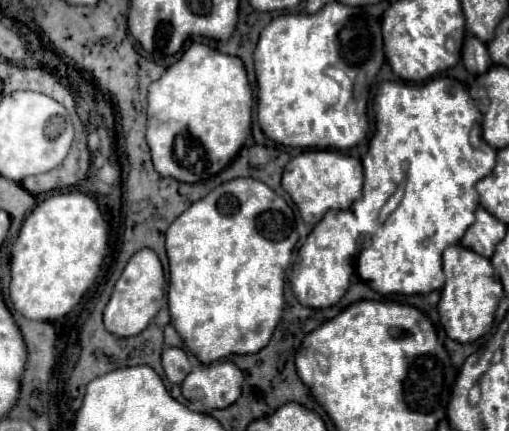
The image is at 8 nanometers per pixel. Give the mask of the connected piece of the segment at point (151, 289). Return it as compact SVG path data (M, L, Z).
M148 247L134 253L132 259L128 261L128 265L124 267L120 279L116 281L108 305L104 307L106 329L118 337L132 337L132 335L138 335L140 331L144 331L148 327L150 319L160 309L160 301L164 297L164 287L166 287L166 279L164 279L164 269L162 269L158 255Z

